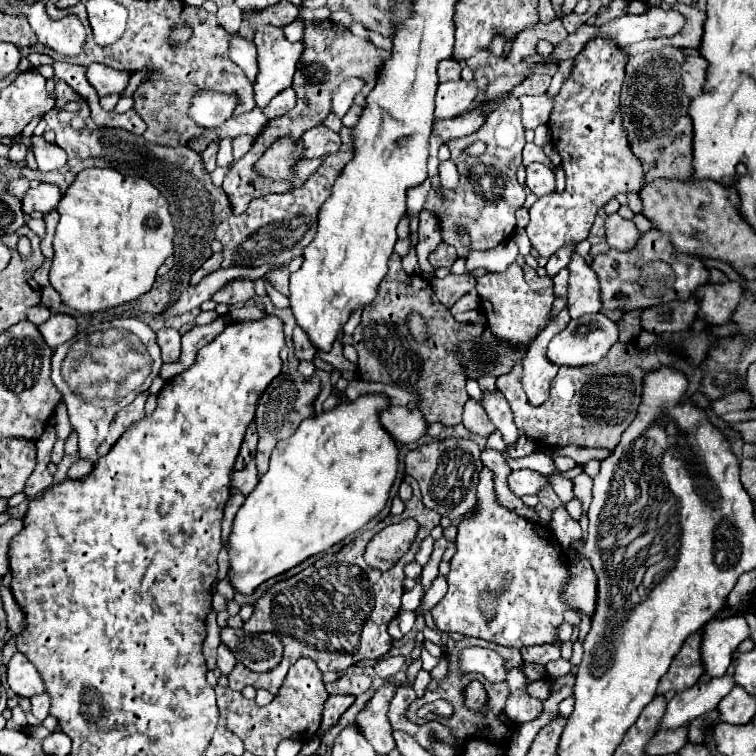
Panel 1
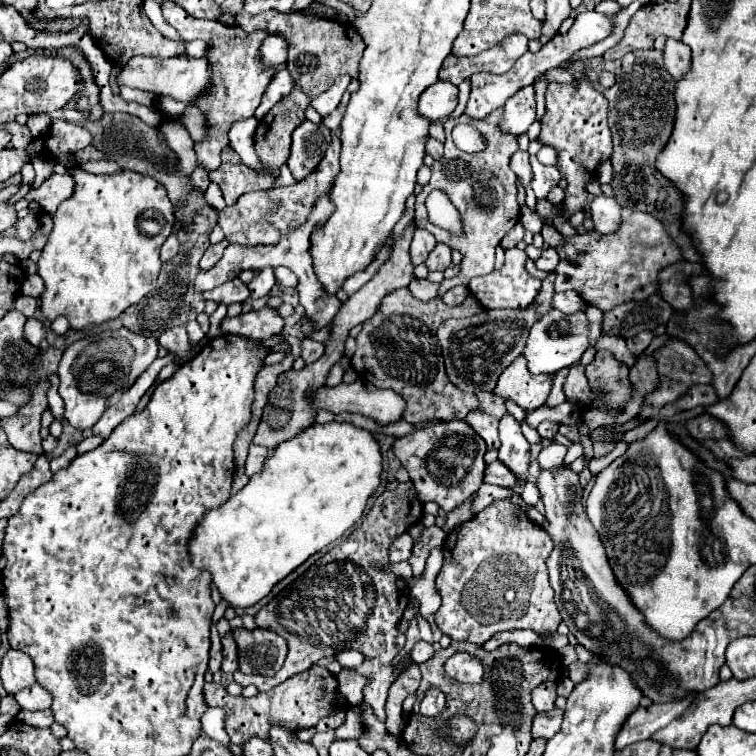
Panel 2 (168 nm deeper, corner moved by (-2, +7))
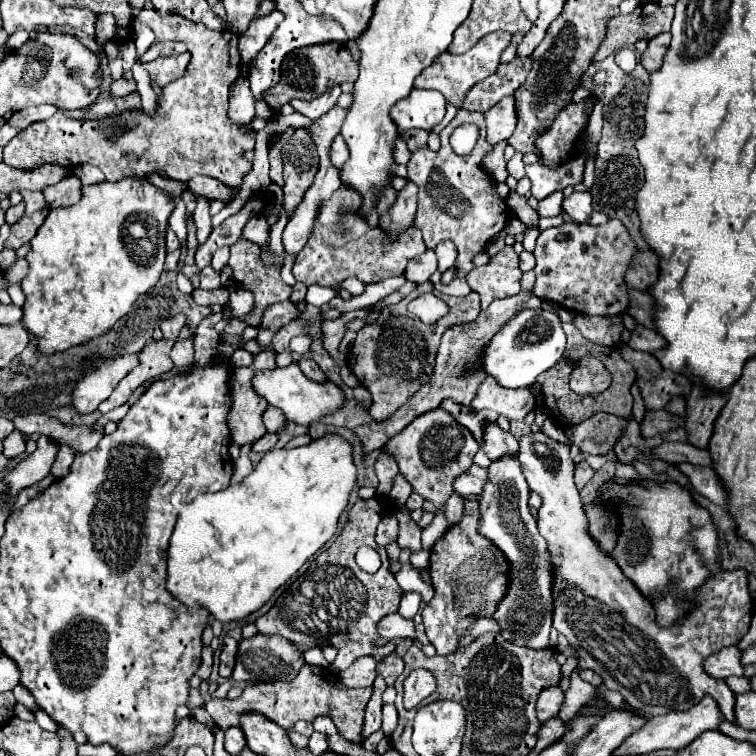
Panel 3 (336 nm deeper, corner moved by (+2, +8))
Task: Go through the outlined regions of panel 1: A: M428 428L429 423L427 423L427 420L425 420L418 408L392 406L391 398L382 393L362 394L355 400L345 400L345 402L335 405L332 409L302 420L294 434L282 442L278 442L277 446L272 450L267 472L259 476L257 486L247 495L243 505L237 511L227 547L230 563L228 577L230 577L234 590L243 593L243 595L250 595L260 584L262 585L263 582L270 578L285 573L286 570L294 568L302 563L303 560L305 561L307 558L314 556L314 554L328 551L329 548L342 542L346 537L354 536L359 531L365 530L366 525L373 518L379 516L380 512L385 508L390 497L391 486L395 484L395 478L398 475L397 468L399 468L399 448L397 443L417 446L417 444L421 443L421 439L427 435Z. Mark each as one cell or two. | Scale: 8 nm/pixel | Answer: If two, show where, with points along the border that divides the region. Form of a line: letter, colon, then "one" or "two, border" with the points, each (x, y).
A: two, border (391, 406), (380, 414), (379, 420), (381, 425), (398, 441)

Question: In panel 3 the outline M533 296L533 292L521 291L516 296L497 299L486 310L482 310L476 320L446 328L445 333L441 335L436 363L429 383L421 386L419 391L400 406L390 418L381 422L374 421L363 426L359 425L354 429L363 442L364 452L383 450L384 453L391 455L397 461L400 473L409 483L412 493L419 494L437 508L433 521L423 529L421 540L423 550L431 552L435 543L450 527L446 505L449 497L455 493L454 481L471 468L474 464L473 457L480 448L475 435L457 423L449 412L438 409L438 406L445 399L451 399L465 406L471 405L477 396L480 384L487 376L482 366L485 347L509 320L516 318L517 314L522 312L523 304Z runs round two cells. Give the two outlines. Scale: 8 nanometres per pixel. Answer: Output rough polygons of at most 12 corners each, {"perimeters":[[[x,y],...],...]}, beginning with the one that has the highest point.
{"perimeters":[[[533,292],[497,299],[441,335],[429,383],[390,418],[355,427],[364,452],[451,399],[470,406],[485,347]],[[440,409],[385,444],[412,493],[437,508],[431,552],[450,527],[447,500],[480,443]]]}

